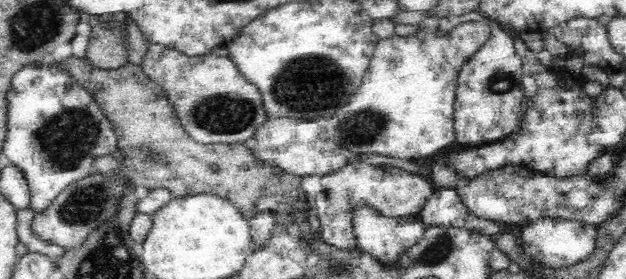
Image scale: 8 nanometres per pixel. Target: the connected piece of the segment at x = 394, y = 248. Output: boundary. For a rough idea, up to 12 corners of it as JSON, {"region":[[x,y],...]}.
{"region":[[367,199],[352,206],[357,245],[396,259],[421,239],[421,211],[383,215]]}

